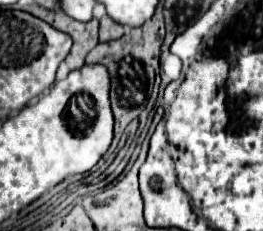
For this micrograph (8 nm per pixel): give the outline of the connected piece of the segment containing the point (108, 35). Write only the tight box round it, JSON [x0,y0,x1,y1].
[100,16,124,42]

